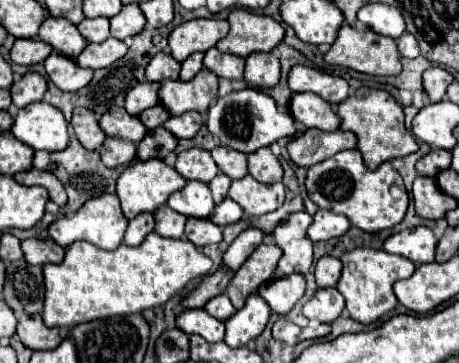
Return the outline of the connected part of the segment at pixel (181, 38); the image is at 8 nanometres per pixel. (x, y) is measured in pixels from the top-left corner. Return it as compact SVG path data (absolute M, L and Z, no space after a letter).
M192 19L178 25L170 37L168 47L176 61L184 61L196 51L208 51L228 33L228 23L222 19Z

